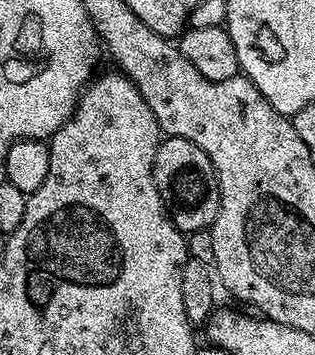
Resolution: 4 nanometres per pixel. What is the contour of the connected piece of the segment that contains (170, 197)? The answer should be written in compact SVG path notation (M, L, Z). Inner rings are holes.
M163 137L156 148L154 183L166 202L170 219L183 234L189 236L213 226L220 208L220 184L216 168L212 160L208 160L208 152L204 152L204 148L192 144L192 140Z

